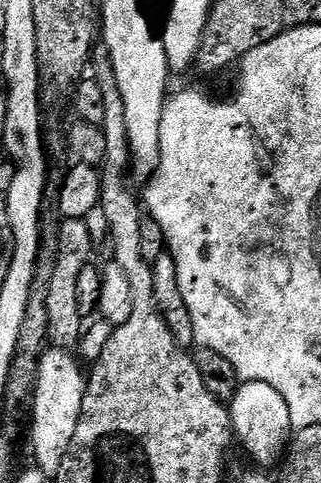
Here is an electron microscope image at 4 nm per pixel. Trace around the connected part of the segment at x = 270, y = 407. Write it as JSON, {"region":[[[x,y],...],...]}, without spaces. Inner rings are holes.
{"region":[[[242,382],[234,397],[228,403],[230,424],[233,437],[246,449],[246,454],[255,462],[255,467],[277,467],[283,461],[290,445],[292,427],[288,404],[284,404],[284,396],[272,388],[272,384],[263,382]]]}

